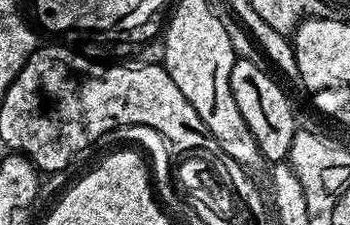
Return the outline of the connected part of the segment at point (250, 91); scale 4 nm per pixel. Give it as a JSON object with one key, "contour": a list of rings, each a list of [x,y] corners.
{"contour":[[[237,58],[230,73],[230,89],[234,93],[234,101],[238,101],[238,110],[242,117],[246,117],[246,125],[250,125],[258,141],[265,160],[269,164],[283,163],[290,153],[290,145],[296,136],[298,124],[287,93],[263,71],[264,69],[261,64],[254,61]]]}

